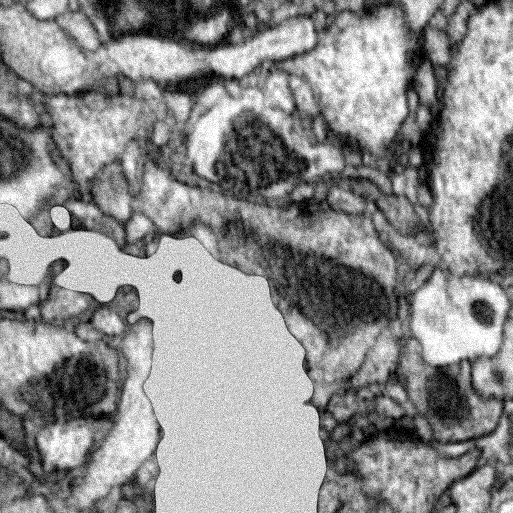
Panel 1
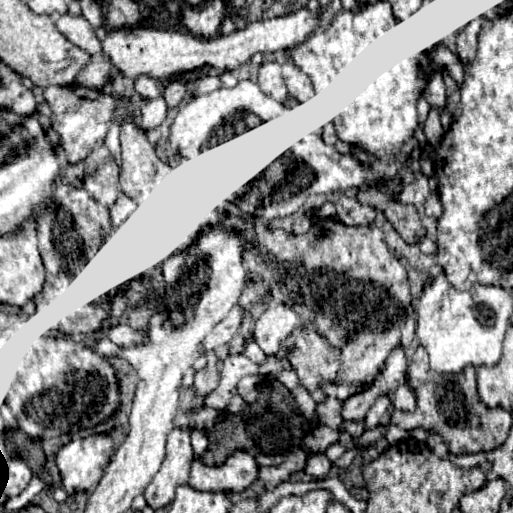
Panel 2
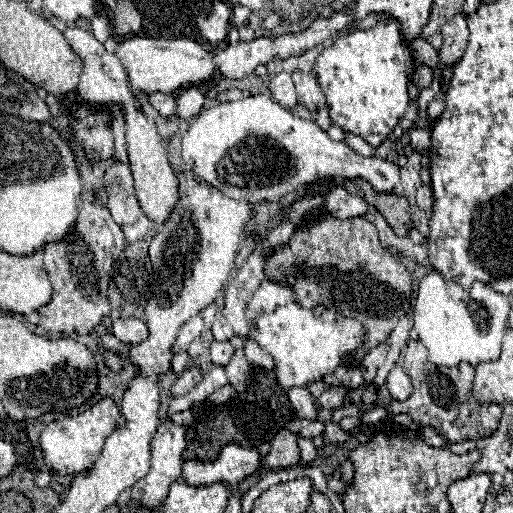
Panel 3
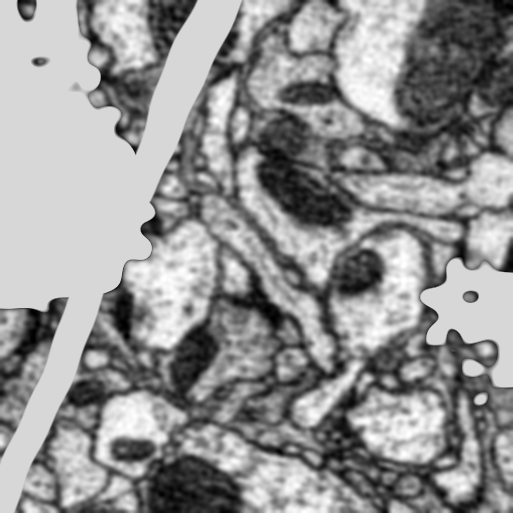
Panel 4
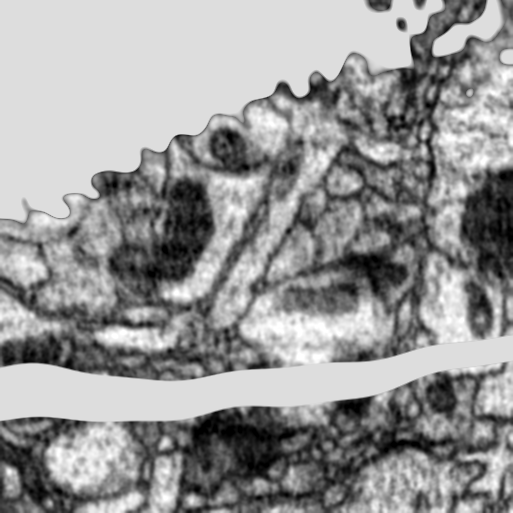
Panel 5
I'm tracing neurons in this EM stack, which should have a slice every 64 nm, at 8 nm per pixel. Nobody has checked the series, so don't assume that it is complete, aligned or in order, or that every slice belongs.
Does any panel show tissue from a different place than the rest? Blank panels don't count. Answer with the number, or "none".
none

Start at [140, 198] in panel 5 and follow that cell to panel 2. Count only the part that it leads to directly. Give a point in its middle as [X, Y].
[101, 177]

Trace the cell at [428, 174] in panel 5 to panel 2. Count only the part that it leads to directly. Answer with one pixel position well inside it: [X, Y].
[433, 204]

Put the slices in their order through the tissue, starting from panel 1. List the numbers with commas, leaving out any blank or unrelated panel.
1, 2, 3, 4, 5

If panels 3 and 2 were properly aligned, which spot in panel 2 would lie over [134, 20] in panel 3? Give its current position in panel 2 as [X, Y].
[128, 13]

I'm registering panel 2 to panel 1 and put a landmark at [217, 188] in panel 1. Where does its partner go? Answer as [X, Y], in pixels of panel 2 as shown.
[234, 207]

